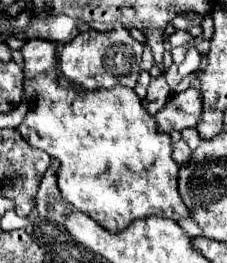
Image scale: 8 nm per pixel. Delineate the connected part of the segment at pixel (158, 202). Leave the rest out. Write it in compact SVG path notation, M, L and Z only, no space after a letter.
M42 38L26 40L22 46L22 58L24 58L24 92L28 104L32 104L34 94L34 106L28 108L28 114L24 122L18 126L22 138L38 150L44 150L50 158L54 158L60 166L56 172L58 188L62 192L62 198L72 204L76 210L88 214L94 218L100 226L104 226L108 232L124 230L132 218L146 218L146 216L162 216L162 218L190 218L188 208L184 206L180 192L178 192L178 164L170 158L172 144L168 134L160 134L156 120L146 112L142 106L142 100L134 94L132 88L114 86L110 90L82 90L76 92L72 88L60 86L60 70L56 60L58 44Z

